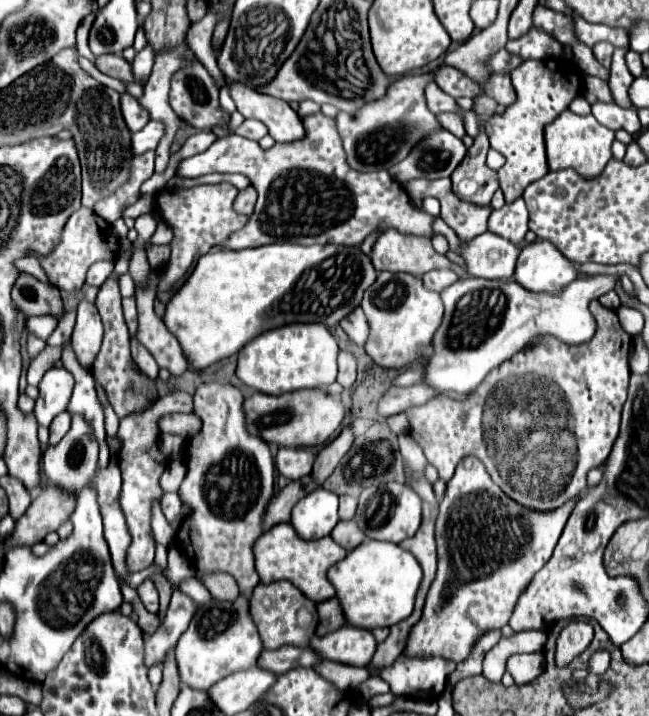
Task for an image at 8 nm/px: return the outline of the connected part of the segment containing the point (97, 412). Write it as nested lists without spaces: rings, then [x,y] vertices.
[[[65,344],[61,352],[61,362],[63,368],[67,368],[75,376],[75,390],[67,406],[67,412],[83,416],[85,422],[91,426],[95,440],[99,442],[99,466],[105,468],[109,464],[109,446],[105,440],[105,414],[103,414],[103,404],[95,390],[93,376],[87,368],[79,364],[71,344]]]

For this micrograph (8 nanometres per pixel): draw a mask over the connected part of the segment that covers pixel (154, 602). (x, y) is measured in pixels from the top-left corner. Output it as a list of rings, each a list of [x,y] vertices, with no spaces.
[[[145,580],[143,586],[139,588],[139,596],[141,596],[141,600],[149,612],[153,612],[153,614],[159,612],[159,596],[157,596],[155,586],[149,580]]]

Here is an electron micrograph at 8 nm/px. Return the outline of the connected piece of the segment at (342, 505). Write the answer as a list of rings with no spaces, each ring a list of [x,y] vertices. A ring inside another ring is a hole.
[[[339,496],[339,518],[341,520],[351,520],[357,510],[357,498],[353,496]]]

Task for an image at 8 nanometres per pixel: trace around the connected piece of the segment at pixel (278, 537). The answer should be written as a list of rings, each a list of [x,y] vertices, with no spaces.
[[[279,524],[263,532],[255,540],[253,554],[255,554],[255,568],[263,584],[271,584],[277,580],[289,580],[313,602],[325,602],[327,598],[333,598],[337,594],[335,586],[327,578],[327,570],[335,562],[343,560],[347,556],[347,550],[343,550],[331,536],[325,536],[321,540],[303,540],[297,536],[291,524]]]

